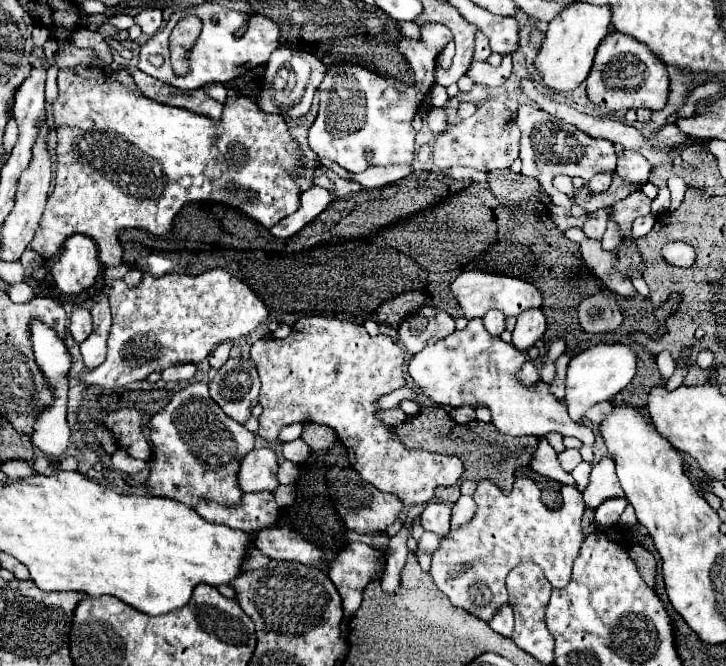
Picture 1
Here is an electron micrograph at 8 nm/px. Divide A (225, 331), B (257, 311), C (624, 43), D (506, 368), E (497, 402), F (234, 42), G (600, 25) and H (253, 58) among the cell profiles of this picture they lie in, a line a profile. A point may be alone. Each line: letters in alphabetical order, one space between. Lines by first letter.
A B
C
D E
F H
G

